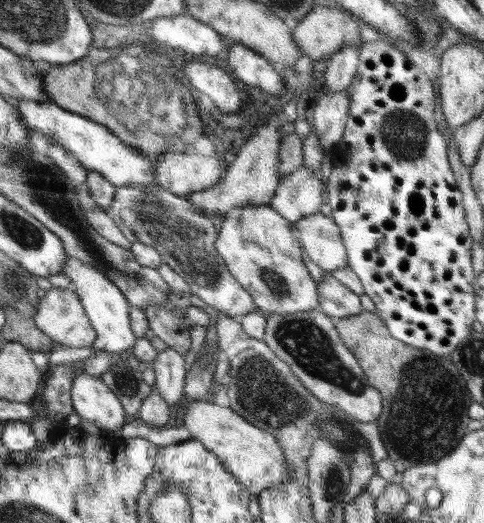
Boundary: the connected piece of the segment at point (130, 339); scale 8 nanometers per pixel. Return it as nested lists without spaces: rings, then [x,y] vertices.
[[[69,257],[60,273],[69,277],[70,284],[67,289],[75,291],[80,296],[81,303],[84,304],[84,310],[96,331],[96,338],[92,347],[113,354],[127,350],[131,351],[137,337],[130,328],[128,301],[123,292],[100,271],[89,267],[89,264],[83,263],[77,258]]]

